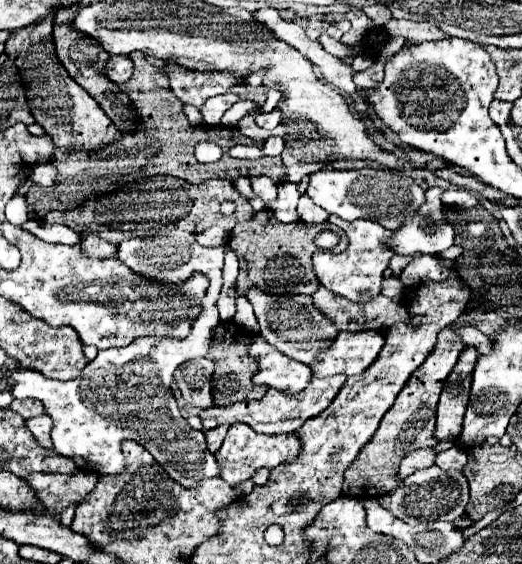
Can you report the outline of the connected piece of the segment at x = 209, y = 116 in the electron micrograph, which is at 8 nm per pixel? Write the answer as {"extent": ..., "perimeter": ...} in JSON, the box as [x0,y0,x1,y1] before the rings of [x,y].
{"extent":[201,93,241,125],"perimeter":[[[223,93],[223,95],[217,95],[213,99],[209,99],[203,107],[201,107],[201,113],[203,113],[203,119],[205,123],[209,125],[219,125],[219,119],[221,115],[233,105],[237,103],[241,97],[237,93]]]}

